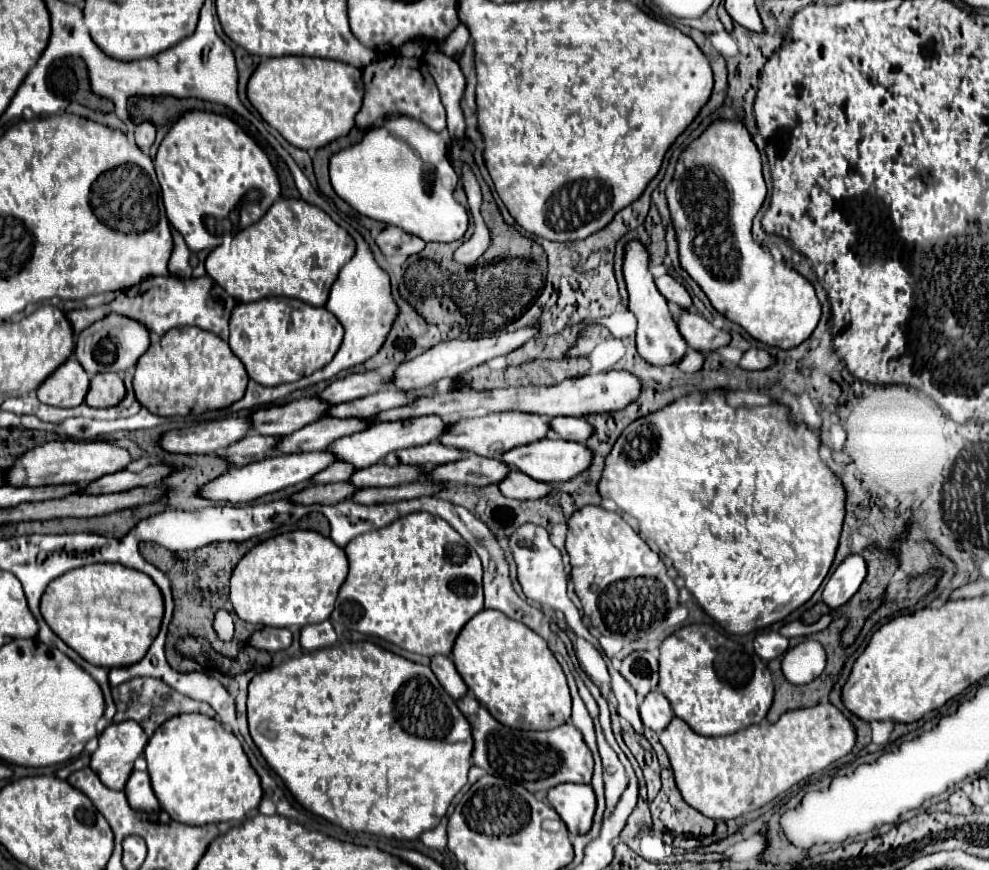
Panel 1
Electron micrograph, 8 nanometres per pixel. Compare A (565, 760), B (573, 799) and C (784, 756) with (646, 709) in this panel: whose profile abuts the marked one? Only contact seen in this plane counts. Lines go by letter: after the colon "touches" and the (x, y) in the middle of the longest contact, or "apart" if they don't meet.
A: apart
B: apart
C: touches (667, 725)

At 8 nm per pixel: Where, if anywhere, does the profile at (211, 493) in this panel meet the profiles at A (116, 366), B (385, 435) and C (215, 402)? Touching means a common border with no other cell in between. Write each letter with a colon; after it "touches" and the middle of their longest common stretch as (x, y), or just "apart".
A: apart
B: touches (331, 454)
C: apart

